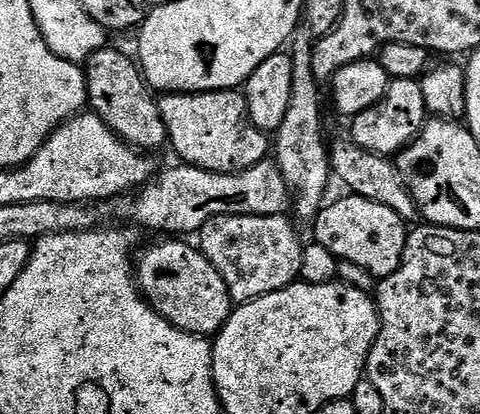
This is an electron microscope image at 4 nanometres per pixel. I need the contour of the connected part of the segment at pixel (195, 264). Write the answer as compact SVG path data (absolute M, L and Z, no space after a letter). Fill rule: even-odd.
M166 238L166 243L157 243L140 255L135 263L135 278L142 295L163 318L181 331L202 337L216 336L229 320L235 306L223 277L207 261L196 246L188 247L185 241Z

